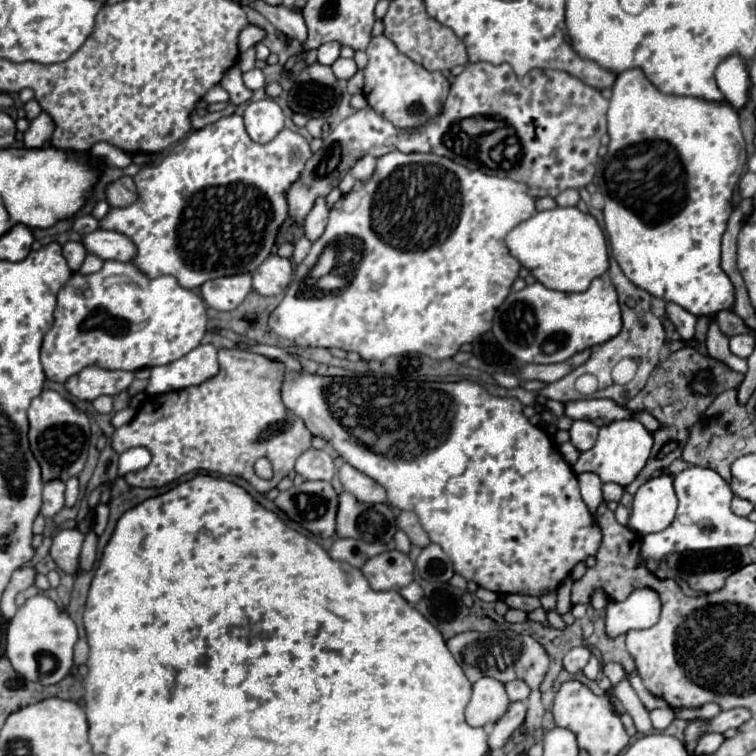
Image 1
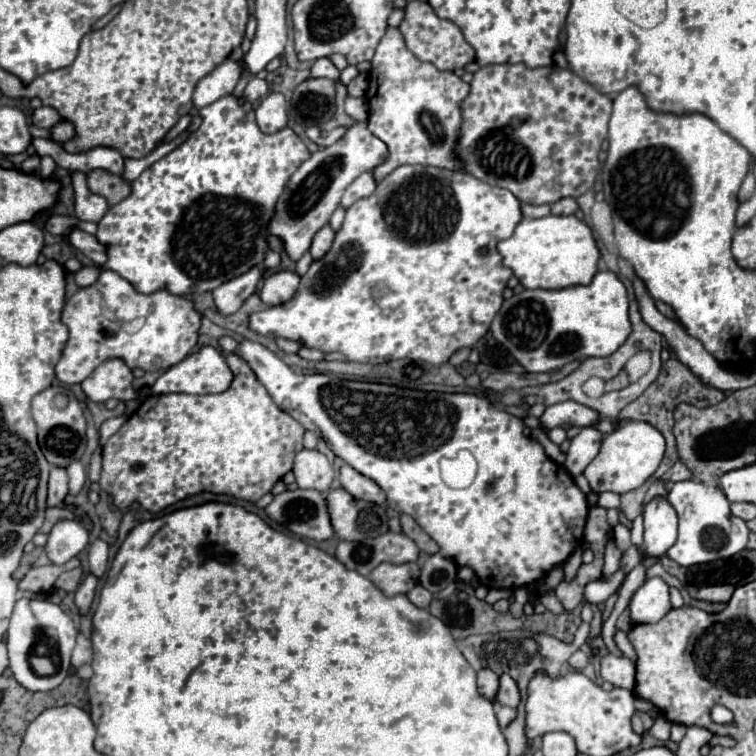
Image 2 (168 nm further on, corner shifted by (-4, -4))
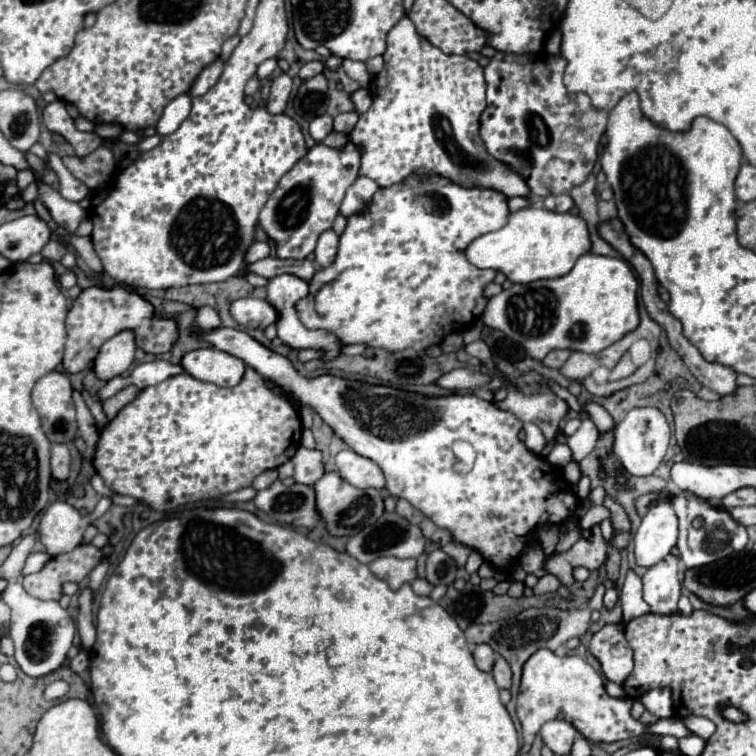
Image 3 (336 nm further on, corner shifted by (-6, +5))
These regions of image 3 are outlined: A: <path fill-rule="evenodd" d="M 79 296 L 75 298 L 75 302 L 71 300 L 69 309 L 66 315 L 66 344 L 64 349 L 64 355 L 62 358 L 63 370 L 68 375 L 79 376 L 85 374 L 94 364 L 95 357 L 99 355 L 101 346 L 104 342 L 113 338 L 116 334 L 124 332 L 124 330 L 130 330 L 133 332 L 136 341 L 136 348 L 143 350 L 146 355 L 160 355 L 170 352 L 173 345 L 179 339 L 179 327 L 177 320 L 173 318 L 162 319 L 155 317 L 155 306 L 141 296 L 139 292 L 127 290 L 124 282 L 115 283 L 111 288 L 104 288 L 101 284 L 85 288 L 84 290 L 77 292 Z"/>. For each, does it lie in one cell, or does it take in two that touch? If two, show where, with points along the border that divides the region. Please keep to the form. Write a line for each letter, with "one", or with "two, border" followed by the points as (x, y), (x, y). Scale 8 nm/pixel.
A: one

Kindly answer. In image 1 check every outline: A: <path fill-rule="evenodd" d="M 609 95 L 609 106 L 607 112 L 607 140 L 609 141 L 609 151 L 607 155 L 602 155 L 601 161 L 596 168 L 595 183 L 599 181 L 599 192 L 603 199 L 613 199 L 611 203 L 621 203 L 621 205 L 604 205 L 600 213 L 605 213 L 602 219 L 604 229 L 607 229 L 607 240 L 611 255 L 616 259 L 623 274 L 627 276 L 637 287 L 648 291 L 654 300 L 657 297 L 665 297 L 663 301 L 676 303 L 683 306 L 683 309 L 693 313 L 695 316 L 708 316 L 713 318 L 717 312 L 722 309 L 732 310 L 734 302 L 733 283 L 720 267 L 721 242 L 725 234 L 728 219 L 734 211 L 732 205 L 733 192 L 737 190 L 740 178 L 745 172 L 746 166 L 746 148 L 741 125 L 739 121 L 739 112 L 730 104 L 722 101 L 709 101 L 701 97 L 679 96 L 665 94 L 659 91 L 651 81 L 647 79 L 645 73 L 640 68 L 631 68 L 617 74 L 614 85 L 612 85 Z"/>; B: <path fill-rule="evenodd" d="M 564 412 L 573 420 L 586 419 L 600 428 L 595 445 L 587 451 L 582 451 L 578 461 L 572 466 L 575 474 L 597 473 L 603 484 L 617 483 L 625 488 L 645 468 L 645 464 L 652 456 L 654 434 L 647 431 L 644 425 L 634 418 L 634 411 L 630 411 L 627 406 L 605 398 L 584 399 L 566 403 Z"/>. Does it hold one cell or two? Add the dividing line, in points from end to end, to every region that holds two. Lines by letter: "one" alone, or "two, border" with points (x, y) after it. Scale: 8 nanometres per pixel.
A: one
B: two, border (633, 418), (611, 420), (600, 428)

